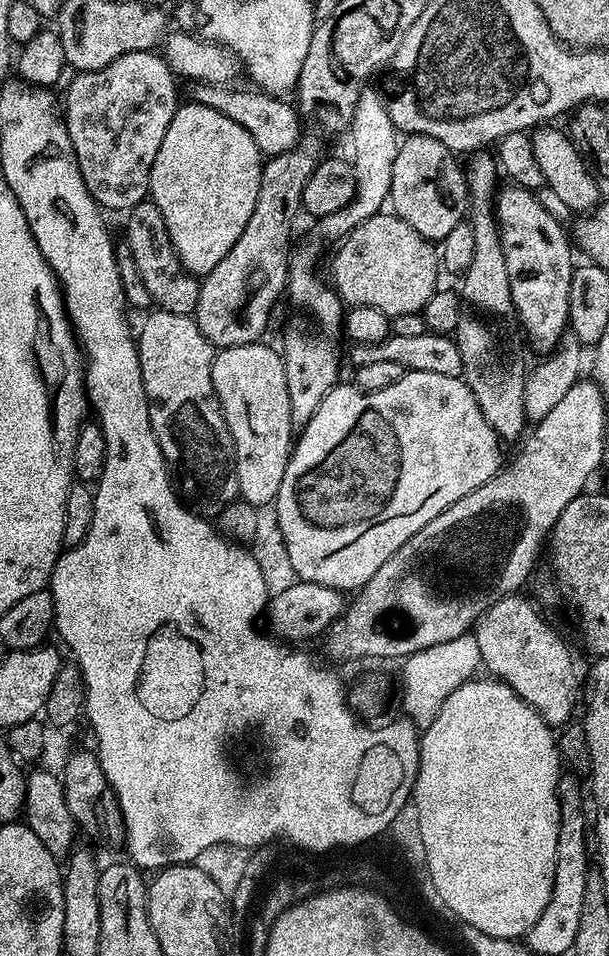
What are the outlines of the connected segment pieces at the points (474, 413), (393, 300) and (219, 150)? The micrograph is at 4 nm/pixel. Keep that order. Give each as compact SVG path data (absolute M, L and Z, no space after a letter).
M405 371L404 376L398 378L398 382L394 382L394 386L386 386L386 390L373 392L363 392L352 382L344 383L337 383L336 387L330 390L330 394L322 398L322 406L314 410L314 418L310 418L310 422L306 422L306 426L299 429L292 445L292 453L286 462L286 474L282 474L282 486L278 486L278 494L274 501L274 519L281 528L286 553L299 579L330 586L348 594L370 582L370 578L378 574L378 566L382 566L382 562L386 562L386 558L390 558L406 541L414 538L414 534L418 534L418 530L422 530L426 522L438 518L438 514L454 506L458 498L466 498L466 494L478 490L478 486L482 486L490 477L496 475L502 467L502 441L490 426L490 422L486 422L470 386L460 376Z
M381 214L364 220L354 231L339 241L336 257L332 260L331 283L345 305L365 304L382 310L390 318L398 314L411 312L423 313L426 302L438 290L436 284L442 277L442 265L437 245L431 240L422 238L414 226L410 226L395 214Z
M195 102L181 103L177 107L174 118L170 118L170 126L166 126L162 146L158 146L158 154L154 157L148 191L158 210L162 210L162 218L166 218L170 242L174 242L174 250L186 271L203 278L226 258L226 254L230 254L230 246L238 242L242 230L246 230L246 222L250 222L250 214L254 214L261 182L262 153L254 138L250 138L238 122L230 122L226 114L218 114L218 110Z

